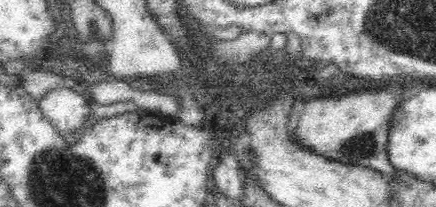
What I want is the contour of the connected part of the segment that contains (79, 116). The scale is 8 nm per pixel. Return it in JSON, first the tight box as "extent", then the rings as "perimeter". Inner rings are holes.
{"extent":[38,86,91,134],"perimeter":[[[68,86],[51,88],[41,96],[38,105],[61,134],[75,131],[81,126],[81,120],[85,120],[86,114],[91,112],[88,96]]]}

